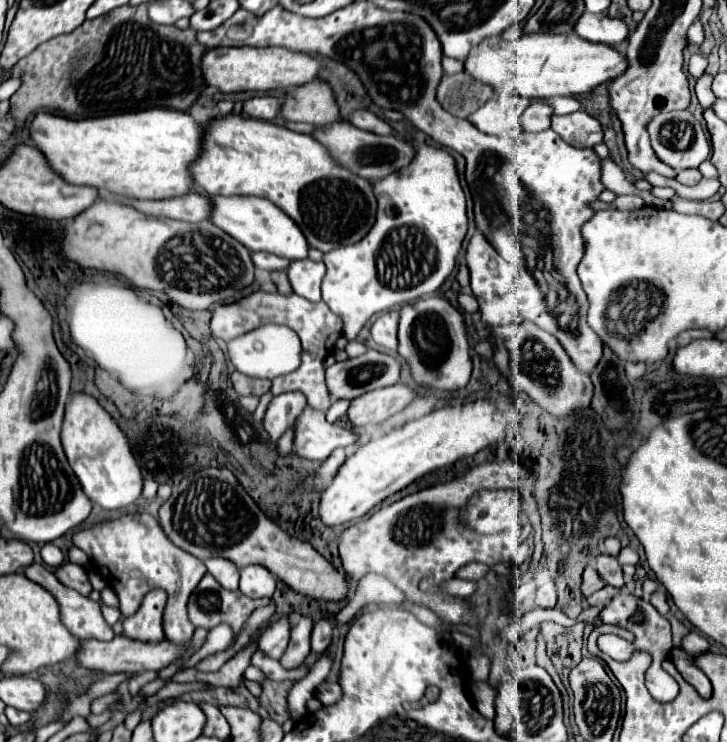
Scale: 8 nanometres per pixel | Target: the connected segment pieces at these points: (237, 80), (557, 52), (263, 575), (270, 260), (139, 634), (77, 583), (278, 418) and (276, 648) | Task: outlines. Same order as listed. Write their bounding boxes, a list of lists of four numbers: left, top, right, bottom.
[[201,47,319,91],[463,25,625,97],[239,565,275,597],[251,253,291,271],[123,589,167,641],[53,563,91,595],[263,391,307,441],[259,615,291,659]]

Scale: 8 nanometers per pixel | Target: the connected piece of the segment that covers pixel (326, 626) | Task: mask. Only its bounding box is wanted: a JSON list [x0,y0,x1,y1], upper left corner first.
[311,619,333,653]

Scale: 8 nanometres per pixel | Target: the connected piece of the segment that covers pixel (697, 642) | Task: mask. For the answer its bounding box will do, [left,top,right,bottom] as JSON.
[681,632,711,655]

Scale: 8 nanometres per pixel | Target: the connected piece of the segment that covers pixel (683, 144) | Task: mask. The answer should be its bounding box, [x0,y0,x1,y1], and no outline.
[645,111,709,171]

